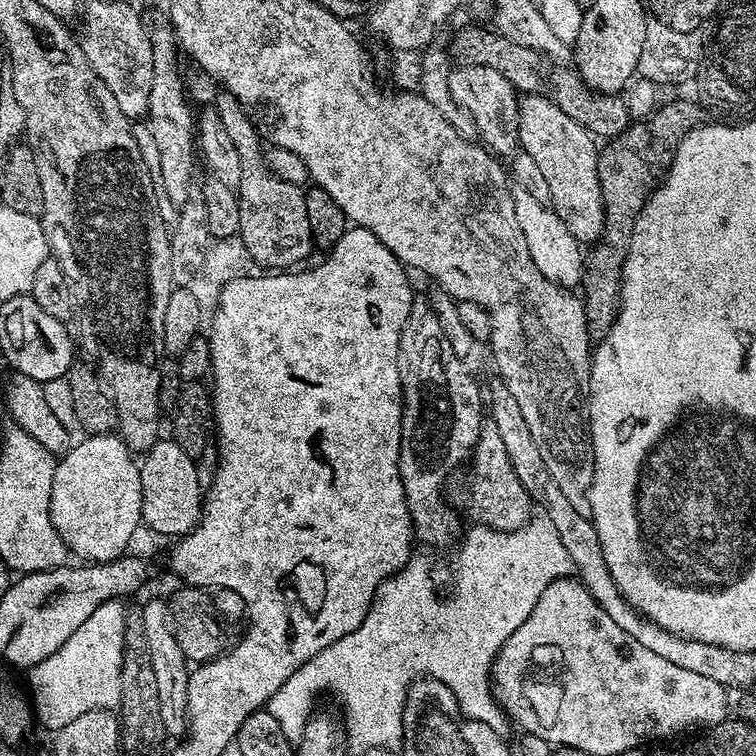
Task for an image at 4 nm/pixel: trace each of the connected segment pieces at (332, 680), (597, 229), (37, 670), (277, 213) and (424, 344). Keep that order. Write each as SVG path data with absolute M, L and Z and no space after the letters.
M543 514L533 515L527 524L512 532L499 532L483 526L472 526L467 532L468 529L458 544L460 553L456 556L456 569L452 572L452 589L445 600L436 593L436 572L431 562L419 558L408 560L402 570L380 583L358 630L346 634L346 638L338 638L334 646L326 646L326 650L314 654L310 662L294 670L294 674L290 674L290 678L274 690L266 710L274 714L286 738L294 742L303 738L304 727L314 712L312 703L316 695L328 691L344 703L342 727L346 743L353 753L366 754L375 748L399 749L404 739L404 703L408 688L421 674L441 680L452 691L466 716L490 726L490 730L507 733L507 728L510 728L508 715L492 693L492 663L506 638L510 638L510 634L514 634L514 630L530 618L530 610L534 610L544 587L551 580L571 577L574 569L570 554L566 554L566 546L562 546L562 538L558 538L558 530L554 530L550 518Z
M521 95L518 106L518 126L520 127L519 147L534 162L538 162L546 182L550 186L550 205L553 212L566 222L566 230L581 245L588 246L599 240L604 233L604 203L598 182L597 141L574 118L569 118L563 110L558 110L554 102L541 96Z
M119 599L102 602L58 650L42 662L38 662L27 673L28 684L32 687L30 704L34 716L49 730L66 726L78 714L106 708L115 709L120 703L120 679L122 678L122 634L126 609Z
M217 91L214 107L222 126L241 158L242 174L238 189L240 202L239 238L248 251L253 265L260 270L288 270L300 266L311 252L314 252L309 219L306 216L305 193L290 182L271 175L264 163L265 149L260 148L262 137L246 118L236 120L238 105L229 92Z
M420 302L413 303L410 314L406 318L406 322L400 331L400 385L402 386L402 394L404 395L404 409L402 410L402 418L400 419L400 453L398 454L398 470L402 478L402 490L406 494L406 506L410 510L410 518L412 519L412 531L415 539L420 540L424 544L452 544L457 543L458 537L461 535L460 520L456 517L456 512L450 505L444 501L444 483L448 480L448 475L459 466L460 463L467 461L471 457L472 449L476 447L478 438L480 437L480 425L482 417L480 417L480 396L482 400L482 388L476 385L477 377L469 373L463 368L462 362L455 357L454 350L450 348L450 343L442 334L441 327L438 326L438 319L432 309L431 303Z

